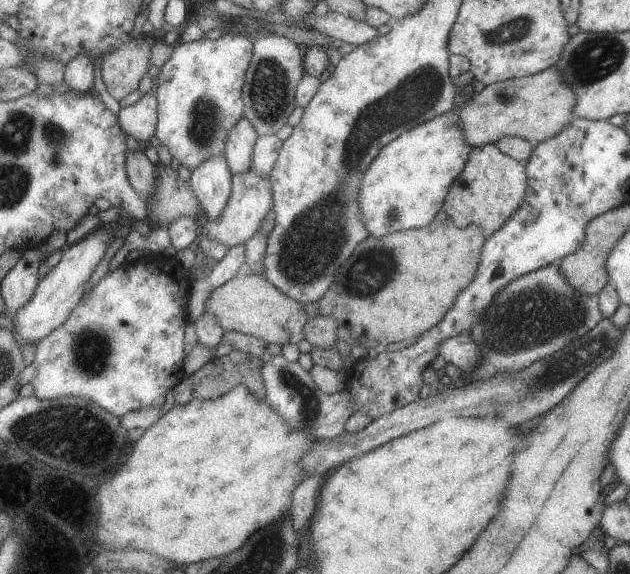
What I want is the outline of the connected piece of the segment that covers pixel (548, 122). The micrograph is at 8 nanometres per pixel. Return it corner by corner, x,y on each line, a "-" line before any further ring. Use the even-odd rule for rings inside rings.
551,66
536,74
487,84
480,92
473,93
461,108
455,108
455,111
460,117
463,137
471,147
495,143
498,139
507,136
520,137
536,145
557,135
575,118
572,114
575,102
576,97
572,93
572,89
567,82
563,81
560,71
555,66

